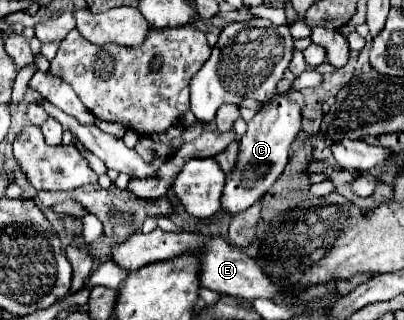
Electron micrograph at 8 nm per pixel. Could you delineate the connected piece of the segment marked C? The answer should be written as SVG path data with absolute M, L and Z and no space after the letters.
M291 88L283 94L275 94L247 124L247 132L239 142L235 168L227 176L227 184L223 190L223 210L231 214L241 212L249 208L253 202L257 202L275 184L275 180L281 176L289 160L289 148L297 140L297 134L301 132L303 106L305 106L303 92Z

